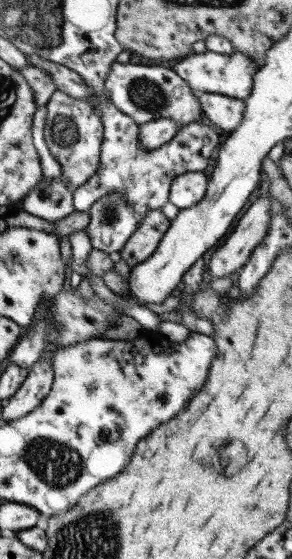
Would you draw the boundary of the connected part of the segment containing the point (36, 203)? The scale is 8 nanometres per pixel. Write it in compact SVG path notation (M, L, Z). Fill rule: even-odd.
M45 105L37 106L31 125L32 143L36 148L36 153L39 155L41 165L41 181L33 187L33 190L27 192L27 196L23 197L19 210L27 212L27 214L35 216L36 218L53 223L55 220L63 219L73 212L73 206L71 206L72 192L67 191L67 188L65 188L65 184L61 181L60 167L46 147L43 136L45 115Z

